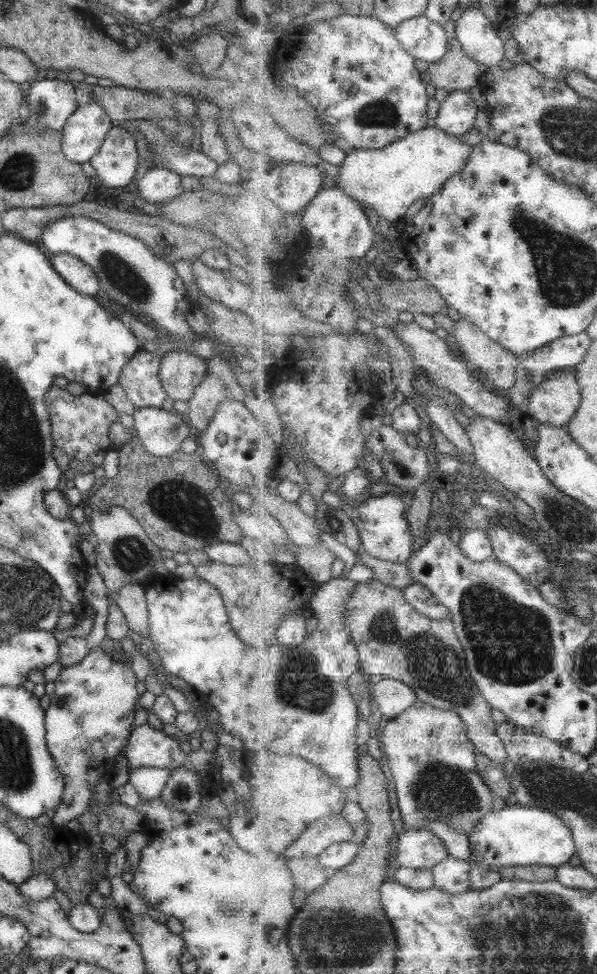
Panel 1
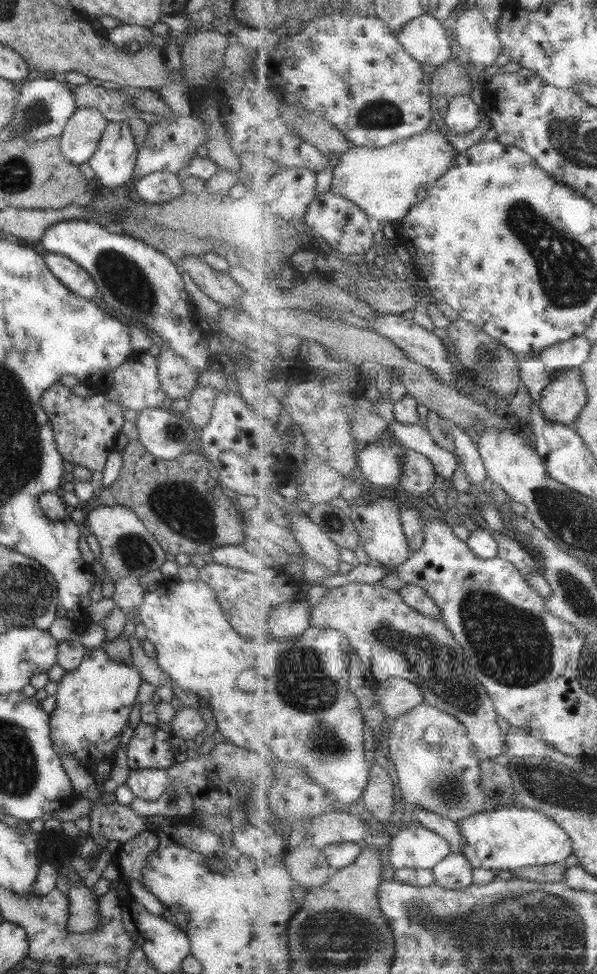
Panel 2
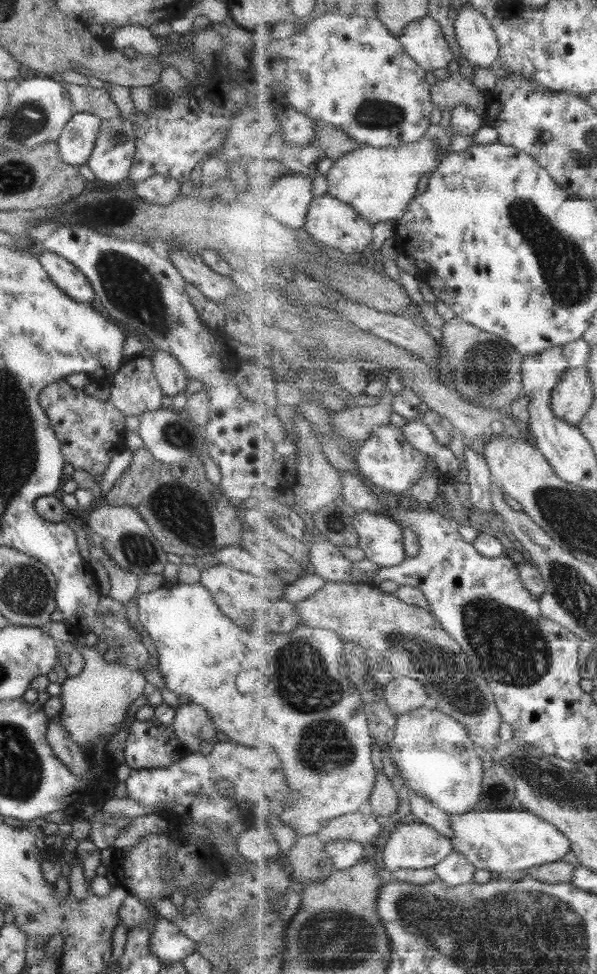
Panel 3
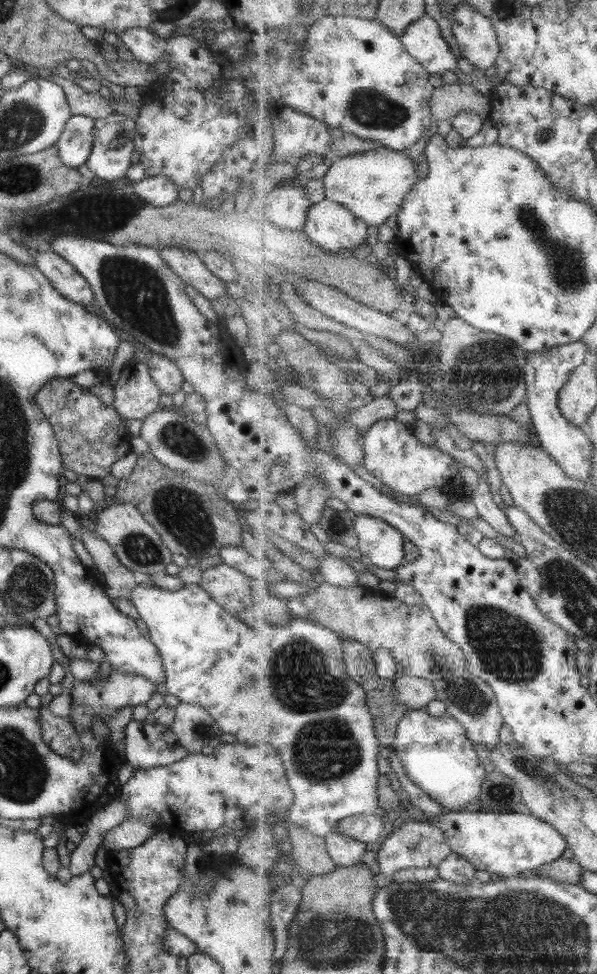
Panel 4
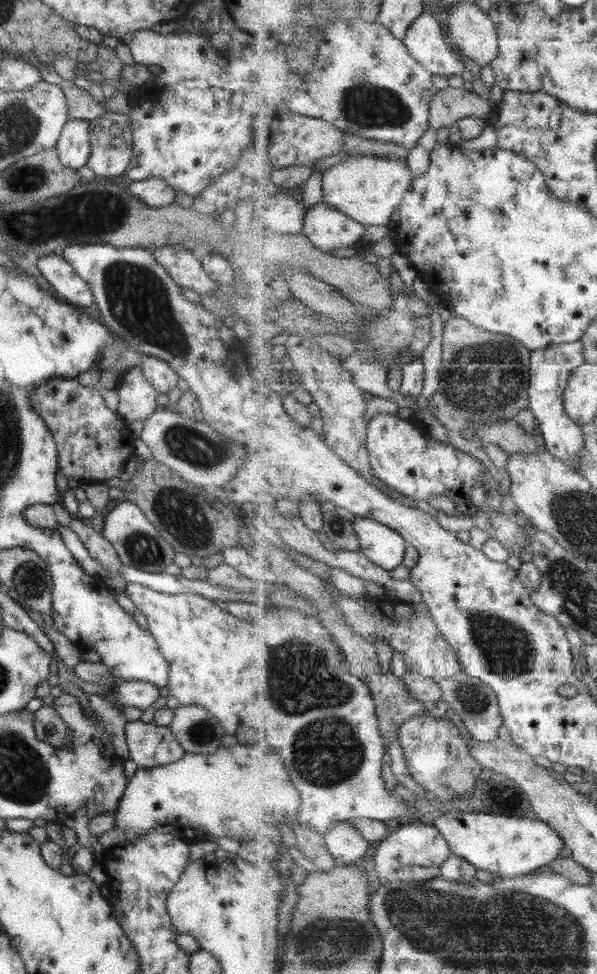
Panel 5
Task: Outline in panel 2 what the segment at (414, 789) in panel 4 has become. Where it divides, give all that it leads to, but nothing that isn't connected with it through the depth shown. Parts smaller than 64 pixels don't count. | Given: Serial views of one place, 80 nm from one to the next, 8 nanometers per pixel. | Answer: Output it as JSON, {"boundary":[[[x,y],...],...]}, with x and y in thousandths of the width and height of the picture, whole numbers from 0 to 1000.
{"boundary":[[[695,828],[690,833],[705,847],[749,861],[759,876],[774,875],[779,864],[767,845],[707,828]]]}

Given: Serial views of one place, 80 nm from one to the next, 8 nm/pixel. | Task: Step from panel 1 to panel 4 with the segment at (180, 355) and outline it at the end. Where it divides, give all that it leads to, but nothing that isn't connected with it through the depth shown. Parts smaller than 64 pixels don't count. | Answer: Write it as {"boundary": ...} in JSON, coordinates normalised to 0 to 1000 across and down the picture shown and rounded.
{"boundary":[[[253,361],[253,366],[243,374],[248,376],[256,392],[273,405],[286,408],[286,405],[293,405],[296,400],[303,399],[308,388],[288,370],[271,363]]]}

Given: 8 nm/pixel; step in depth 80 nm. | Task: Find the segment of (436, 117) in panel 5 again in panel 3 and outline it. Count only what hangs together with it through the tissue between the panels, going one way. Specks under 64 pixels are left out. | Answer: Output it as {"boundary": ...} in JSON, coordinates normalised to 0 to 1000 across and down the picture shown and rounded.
{"boundary":[[[760,70],[752,72],[740,82],[724,88],[724,102],[735,114],[762,113],[769,108],[786,108],[801,117],[812,119],[816,102],[811,93],[802,92],[792,83],[767,75]]]}

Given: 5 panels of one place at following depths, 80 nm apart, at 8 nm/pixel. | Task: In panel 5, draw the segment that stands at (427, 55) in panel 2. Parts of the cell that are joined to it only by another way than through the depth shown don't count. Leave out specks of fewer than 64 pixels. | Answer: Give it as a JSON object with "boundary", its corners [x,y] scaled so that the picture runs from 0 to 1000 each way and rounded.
{"boundary":[[[717,10],[695,20],[673,43],[687,55],[725,76],[771,77],[781,72],[772,56],[757,51],[754,38],[744,37],[739,31],[735,15],[725,11]]]}

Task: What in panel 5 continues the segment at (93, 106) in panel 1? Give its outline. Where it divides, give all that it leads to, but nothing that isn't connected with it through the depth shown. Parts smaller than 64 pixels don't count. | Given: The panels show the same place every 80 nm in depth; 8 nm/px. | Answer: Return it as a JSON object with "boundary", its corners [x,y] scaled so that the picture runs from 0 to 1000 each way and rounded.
{"boundary":[[[112,123],[95,143],[94,152],[101,167],[127,175],[142,169],[151,160],[149,124]]]}

